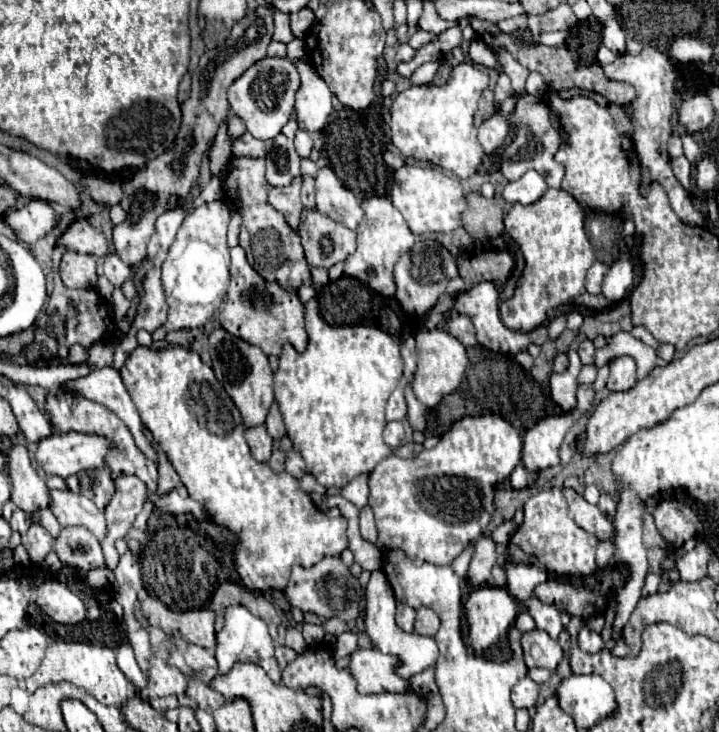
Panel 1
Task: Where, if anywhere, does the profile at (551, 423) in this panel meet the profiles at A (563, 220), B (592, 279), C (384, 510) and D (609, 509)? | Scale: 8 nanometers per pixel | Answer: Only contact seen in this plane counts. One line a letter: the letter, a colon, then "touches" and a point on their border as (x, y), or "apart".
A: apart
B: apart
C: touches (521, 448)
D: apart

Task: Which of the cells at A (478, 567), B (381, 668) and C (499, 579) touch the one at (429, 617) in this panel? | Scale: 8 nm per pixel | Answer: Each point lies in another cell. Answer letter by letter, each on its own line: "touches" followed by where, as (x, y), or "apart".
A: apart
B: apart
C: apart

